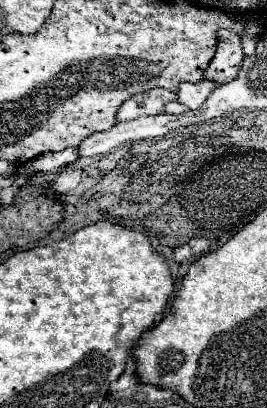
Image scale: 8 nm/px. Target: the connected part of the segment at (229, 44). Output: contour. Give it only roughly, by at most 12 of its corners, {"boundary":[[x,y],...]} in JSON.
{"boundary":[[220,31],[204,79],[224,85],[238,75],[244,51],[234,31]]}

